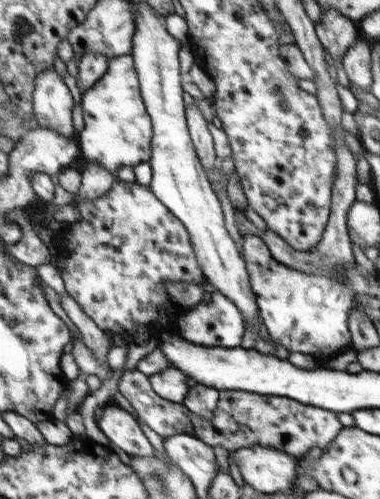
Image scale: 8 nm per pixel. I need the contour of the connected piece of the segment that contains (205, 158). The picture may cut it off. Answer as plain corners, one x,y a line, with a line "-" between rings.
196,103
186,106
187,125
190,137
193,138
194,149
197,149
198,157
204,169
213,169
218,166
218,158
214,155
212,138
206,128
208,121
202,118
202,114
196,108

